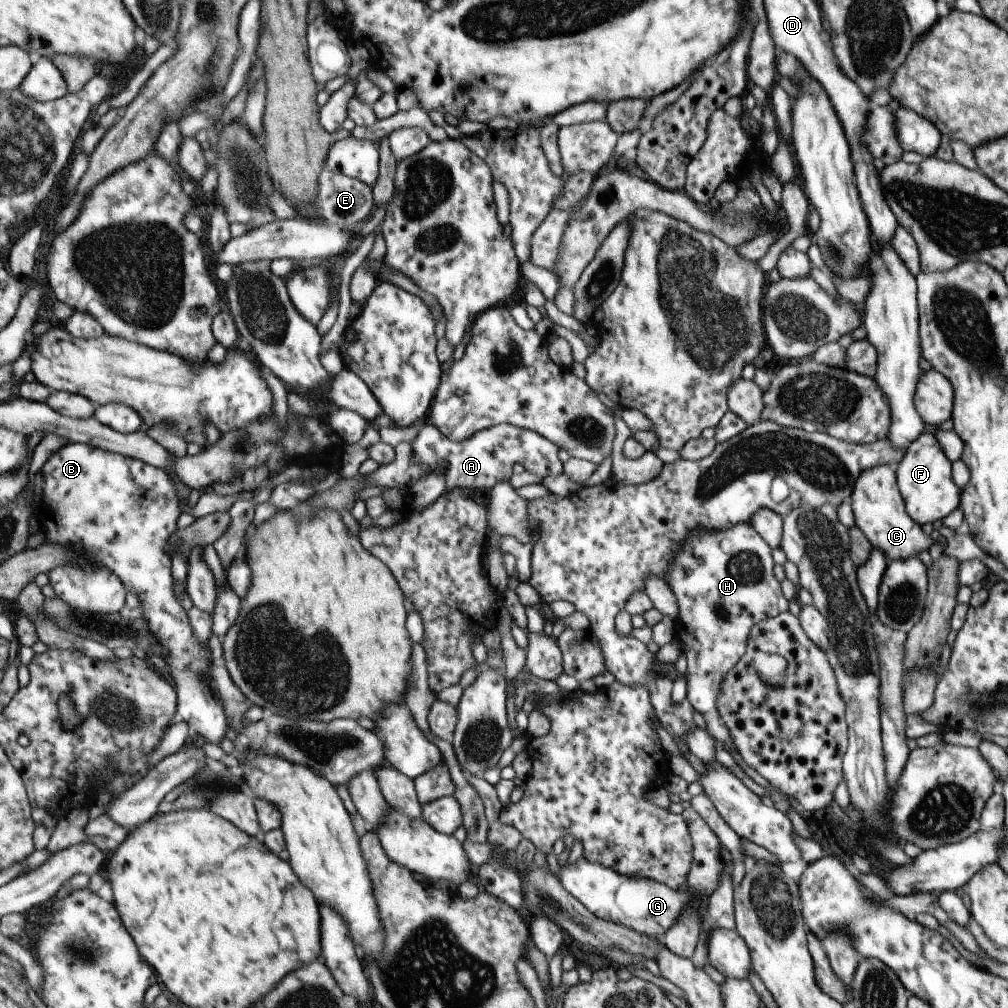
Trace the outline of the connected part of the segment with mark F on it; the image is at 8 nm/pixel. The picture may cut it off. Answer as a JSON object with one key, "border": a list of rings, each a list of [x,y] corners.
{"border":[[[932,429],[924,430],[906,446],[903,458],[895,465],[895,478],[907,516],[919,526],[941,520],[960,504],[960,492],[952,481],[951,463],[937,446]]]}

